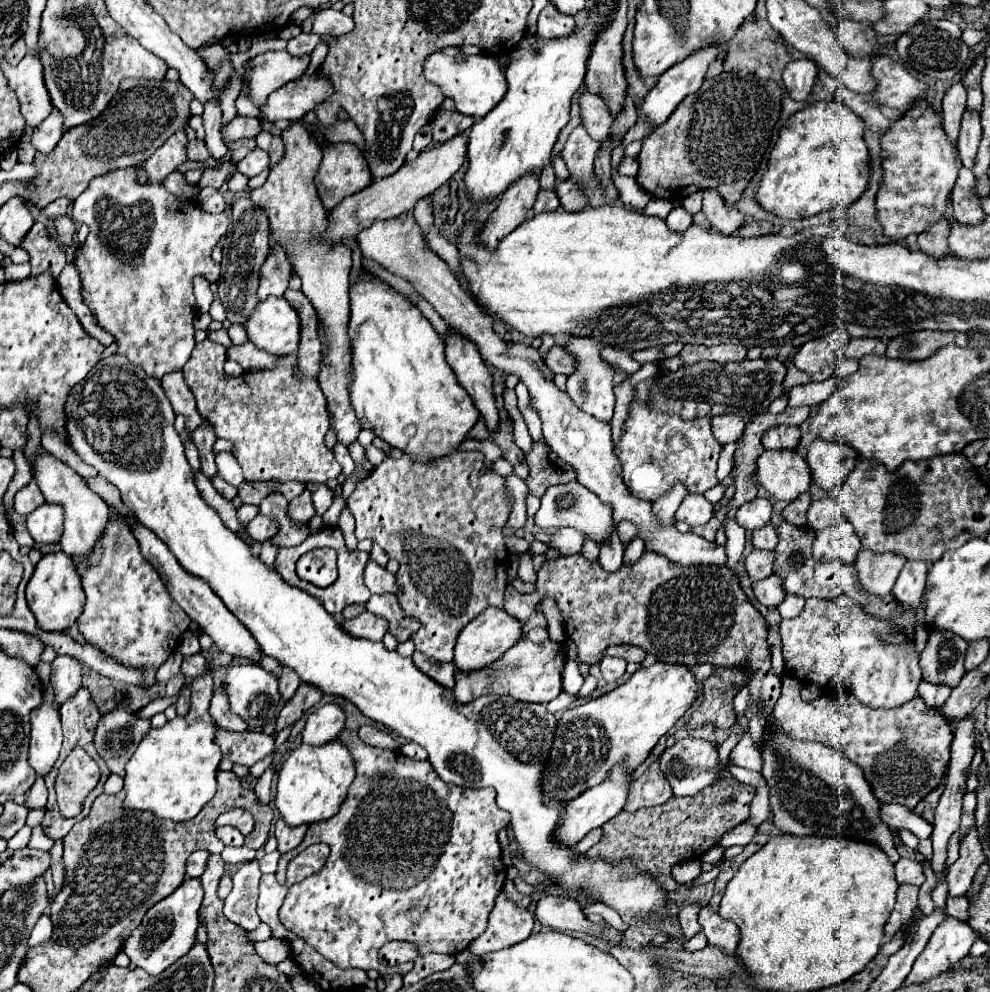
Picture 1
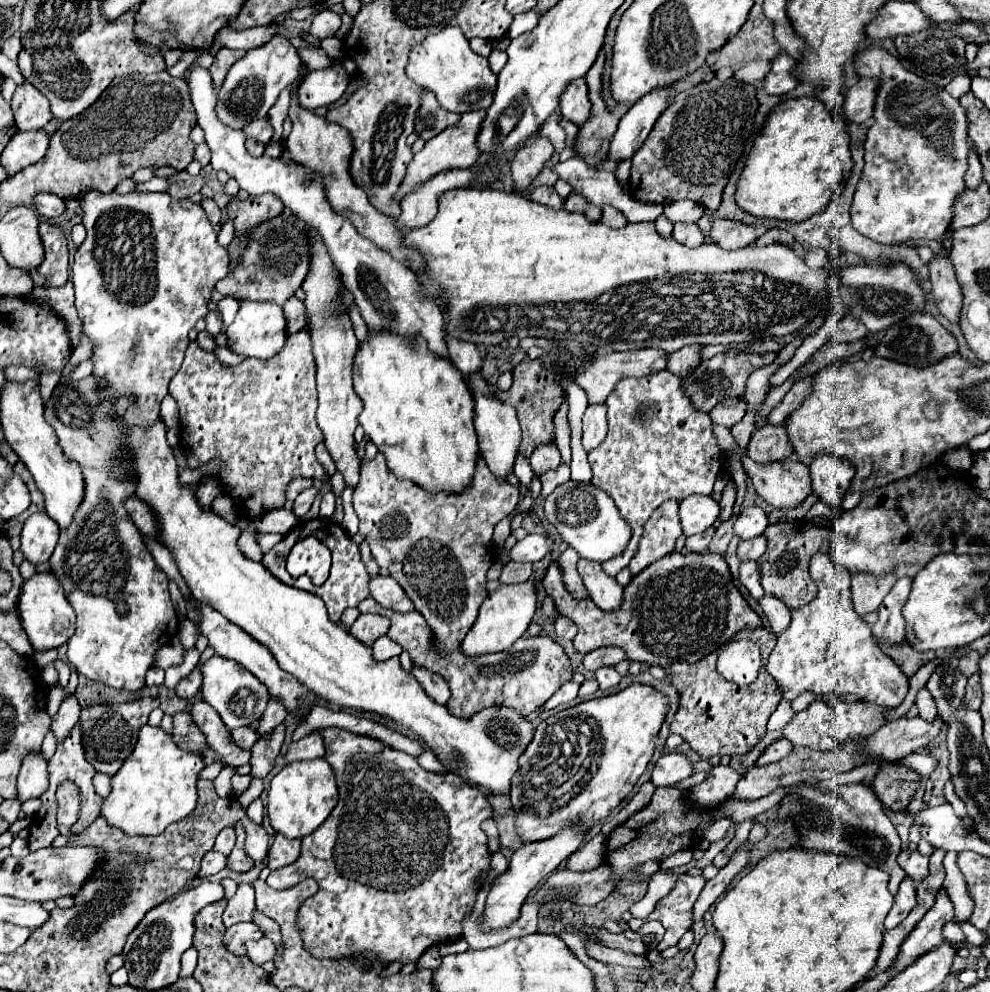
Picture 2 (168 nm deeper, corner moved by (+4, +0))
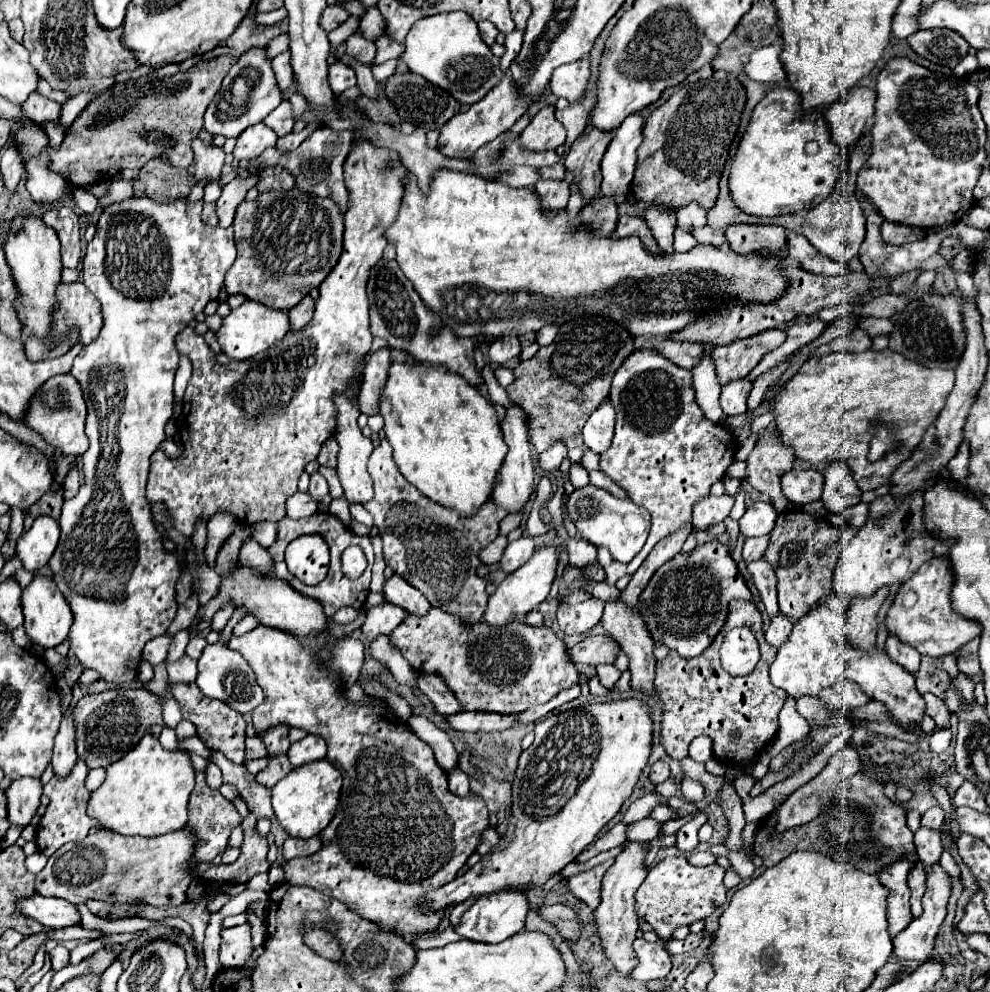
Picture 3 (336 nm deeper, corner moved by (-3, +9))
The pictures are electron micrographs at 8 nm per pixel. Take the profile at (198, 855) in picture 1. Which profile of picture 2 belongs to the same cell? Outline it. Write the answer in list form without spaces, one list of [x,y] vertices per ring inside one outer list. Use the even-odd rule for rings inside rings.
[[[211,851],[203,857],[205,861],[201,863],[201,871],[199,871],[199,877],[209,877],[209,875],[215,875],[219,873],[221,869],[227,867],[227,857],[217,853],[217,851]]]

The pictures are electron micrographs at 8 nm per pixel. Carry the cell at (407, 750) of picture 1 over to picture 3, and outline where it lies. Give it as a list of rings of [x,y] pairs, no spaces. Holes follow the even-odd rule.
[[[456,766],[452,770],[446,772],[448,774],[448,784],[450,784],[450,790],[456,794],[456,796],[466,796],[468,790],[470,790],[470,778]]]

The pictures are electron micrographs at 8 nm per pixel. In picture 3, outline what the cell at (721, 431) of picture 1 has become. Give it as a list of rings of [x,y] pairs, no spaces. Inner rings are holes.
[[[748,378],[742,380],[734,380],[726,386],[722,386],[722,396],[720,396],[720,404],[726,416],[734,416],[734,414],[742,414],[746,412],[746,400],[748,394],[752,390],[752,382]]]

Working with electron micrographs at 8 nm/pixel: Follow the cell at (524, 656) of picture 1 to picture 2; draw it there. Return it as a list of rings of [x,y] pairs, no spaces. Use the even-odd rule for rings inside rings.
[[[367,597],[357,609],[361,613],[377,613],[377,615],[389,617],[391,621],[391,627],[387,633],[389,639],[399,643],[403,651],[409,653],[413,665],[435,671],[447,681],[451,689],[447,711],[459,719],[471,719],[479,709],[501,707],[501,705],[527,715],[539,709],[563,683],[571,679],[571,673],[573,673],[571,661],[565,655],[563,647],[549,635],[521,637],[507,651],[487,653],[487,655],[479,655],[479,657],[471,657],[463,661],[461,647],[453,649],[451,653],[437,651],[431,627],[427,625],[425,617],[417,611],[411,611],[411,613],[391,611],[381,607],[373,597]]]

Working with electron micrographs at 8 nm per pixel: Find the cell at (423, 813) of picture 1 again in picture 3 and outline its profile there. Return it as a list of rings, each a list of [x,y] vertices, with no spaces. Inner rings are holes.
[[[262,624],[242,636],[232,636],[228,642],[232,650],[240,652],[248,660],[248,664],[256,672],[258,684],[266,692],[264,704],[260,704],[252,712],[256,734],[276,724],[288,724],[292,728],[304,728],[310,734],[320,734],[328,744],[326,758],[334,762],[344,776],[336,814],[332,822],[318,834],[322,848],[312,856],[296,858],[294,866],[292,860],[286,862],[286,882],[318,888],[330,898],[342,900],[358,916],[402,938],[436,930],[444,920],[446,910],[424,912],[420,898],[452,882],[466,860],[478,850],[482,832],[490,826],[486,802],[472,792],[466,798],[452,794],[448,788],[448,776],[438,766],[432,748],[426,742],[418,740],[404,722],[392,716],[390,710],[346,702],[342,698],[340,678],[330,674],[316,662],[314,654],[322,646],[322,642],[322,638],[298,642],[286,632]]]

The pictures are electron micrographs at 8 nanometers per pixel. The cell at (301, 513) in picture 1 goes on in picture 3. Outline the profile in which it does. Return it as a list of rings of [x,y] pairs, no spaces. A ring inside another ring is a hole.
[[[314,472],[314,474],[312,474],[308,494],[310,494],[310,498],[316,500],[316,502],[320,502],[320,500],[328,494],[328,482],[326,482],[326,478],[324,478],[320,472]]]

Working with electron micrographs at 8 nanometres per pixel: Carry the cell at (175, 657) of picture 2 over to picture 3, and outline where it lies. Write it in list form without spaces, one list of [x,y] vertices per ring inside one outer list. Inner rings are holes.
[[[168,634],[150,640],[150,644],[146,644],[146,648],[144,648],[142,658],[144,658],[144,660],[150,660],[152,666],[164,662],[164,660],[166,660],[166,654],[168,654],[168,648],[170,648],[170,644],[172,644],[172,640],[174,640],[174,638],[168,636]]]

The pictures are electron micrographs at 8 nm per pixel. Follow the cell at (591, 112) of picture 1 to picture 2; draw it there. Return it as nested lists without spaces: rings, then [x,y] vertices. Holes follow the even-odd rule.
[[[583,77],[571,81],[563,95],[559,97],[559,111],[565,119],[569,119],[575,125],[583,125],[589,119],[591,101],[587,97],[587,83]]]

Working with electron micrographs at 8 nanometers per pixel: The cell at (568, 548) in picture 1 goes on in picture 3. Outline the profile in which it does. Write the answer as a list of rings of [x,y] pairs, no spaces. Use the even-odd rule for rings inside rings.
[[[522,536],[522,538],[510,542],[506,546],[506,550],[504,550],[502,560],[500,560],[500,568],[504,572],[508,572],[508,574],[514,572],[516,568],[524,566],[532,558],[534,550],[536,550],[536,544],[534,544],[534,540],[530,536]]]

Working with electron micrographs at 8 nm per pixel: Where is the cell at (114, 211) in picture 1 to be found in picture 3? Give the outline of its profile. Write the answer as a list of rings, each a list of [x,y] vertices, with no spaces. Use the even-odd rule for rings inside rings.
[[[148,196],[140,198],[128,198],[122,202],[114,202],[106,206],[100,214],[100,220],[96,224],[96,234],[92,242],[86,246],[86,256],[84,256],[84,270],[82,270],[82,282],[88,288],[90,294],[94,294],[100,304],[102,304],[102,318],[104,326],[94,342],[90,342],[86,348],[80,350],[80,354],[74,358],[72,366],[72,376],[78,378],[82,384],[82,390],[86,392],[86,406],[88,406],[88,418],[86,418],[86,436],[90,438],[90,448],[82,456],[82,472],[84,472],[84,484],[80,492],[66,500],[62,506],[62,516],[60,516],[60,528],[62,536],[58,542],[58,548],[54,556],[50,558],[50,568],[54,572],[54,582],[58,584],[60,592],[66,596],[72,612],[74,612],[74,626],[68,634],[70,640],[70,650],[78,658],[78,662],[86,668],[92,668],[100,672],[100,678],[106,682],[130,682],[138,676],[136,666],[142,660],[142,650],[148,640],[166,634],[168,626],[172,624],[178,604],[176,604],[176,582],[180,576],[180,564],[176,560],[176,554],[164,552],[162,546],[162,536],[156,530],[156,524],[150,514],[150,502],[146,500],[146,478],[148,478],[148,468],[150,468],[150,456],[158,450],[160,442],[166,440],[166,424],[172,418],[172,408],[174,408],[174,396],[172,396],[172,384],[174,384],[174,372],[178,368],[178,350],[176,350],[176,336],[182,332],[198,312],[206,308],[210,300],[216,300],[220,294],[220,288],[224,284],[224,274],[226,270],[234,264],[236,258],[236,246],[234,246],[234,228],[220,228],[220,226],[206,226],[202,222],[202,206],[204,202],[188,202],[188,198],[178,198],[172,202],[156,202],[150,200]]]

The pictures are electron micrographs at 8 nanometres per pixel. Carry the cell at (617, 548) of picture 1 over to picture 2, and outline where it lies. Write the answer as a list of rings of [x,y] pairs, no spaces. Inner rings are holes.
[[[579,559],[577,573],[581,575],[593,603],[599,609],[603,609],[607,613],[619,609],[619,605],[623,603],[623,587],[613,577],[603,573],[601,563]]]

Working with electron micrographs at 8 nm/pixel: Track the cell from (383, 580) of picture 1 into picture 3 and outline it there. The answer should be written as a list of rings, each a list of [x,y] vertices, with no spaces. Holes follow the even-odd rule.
[[[396,574],[386,580],[384,598],[386,598],[386,602],[398,604],[406,612],[414,612],[414,614],[420,614],[420,616],[426,614],[428,608],[430,608],[430,602],[426,600],[426,596]]]

